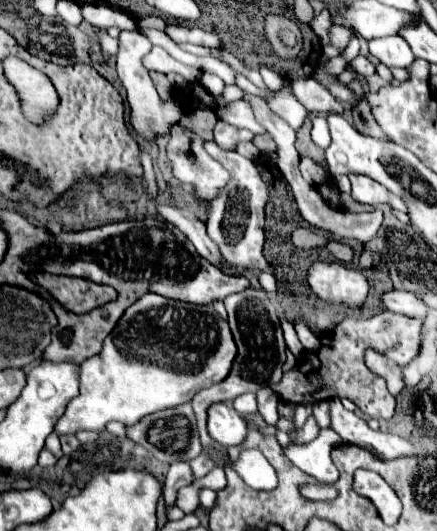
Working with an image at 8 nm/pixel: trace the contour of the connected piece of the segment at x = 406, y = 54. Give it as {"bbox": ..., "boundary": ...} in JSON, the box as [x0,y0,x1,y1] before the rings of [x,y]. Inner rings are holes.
{"bbox":[369,34,415,68],"boundary":[[[397,34],[397,36],[387,36],[387,38],[373,38],[369,40],[369,50],[371,54],[383,62],[385,66],[397,66],[397,68],[407,68],[415,56],[409,48],[409,44]]]}

